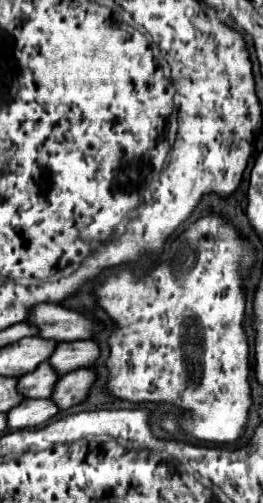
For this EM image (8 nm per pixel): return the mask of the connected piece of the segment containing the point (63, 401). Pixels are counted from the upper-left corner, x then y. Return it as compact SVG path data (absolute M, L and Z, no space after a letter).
M77 368L73 372L67 372L65 376L61 376L55 382L53 392L51 392L51 400L55 402L57 408L67 410L87 396L93 380L95 380L95 374L85 368Z

